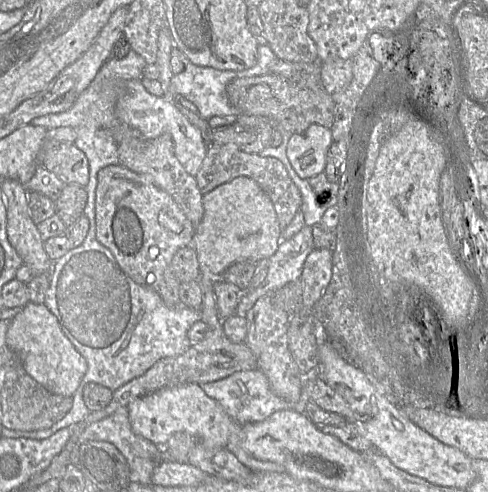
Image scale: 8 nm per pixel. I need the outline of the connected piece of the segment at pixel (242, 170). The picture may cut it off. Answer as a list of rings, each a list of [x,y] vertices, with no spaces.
[[[208,144],[207,154],[195,175],[197,185],[202,194],[204,195],[238,176],[252,178],[269,195],[282,231],[290,224],[296,212],[301,209],[302,196],[300,190],[292,181],[286,167],[279,159],[247,153],[233,144]]]

